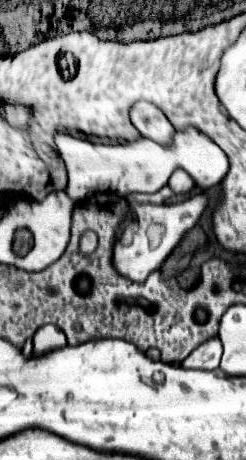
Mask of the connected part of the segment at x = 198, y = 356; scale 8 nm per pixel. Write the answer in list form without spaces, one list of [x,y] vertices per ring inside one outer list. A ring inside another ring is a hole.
[[[217,336],[205,340],[199,348],[195,348],[183,362],[183,368],[195,368],[195,370],[215,370],[219,368],[219,360],[223,354],[221,340]]]

